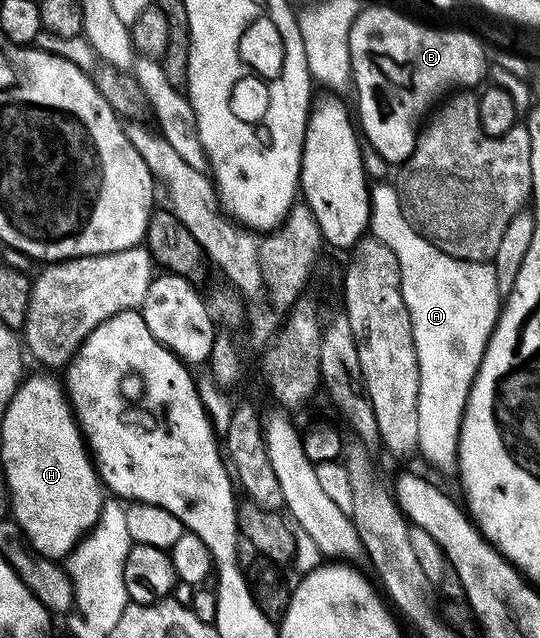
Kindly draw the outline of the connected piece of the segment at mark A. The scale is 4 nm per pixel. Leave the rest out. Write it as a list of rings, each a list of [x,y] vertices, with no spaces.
[[[380,184],[371,189],[372,197],[372,222],[370,225],[371,235],[381,240],[390,250],[394,250],[394,258],[398,258],[398,270],[400,271],[400,289],[402,298],[406,302],[406,310],[410,310],[410,326],[414,330],[414,346],[418,354],[419,366],[419,390],[418,390],[418,442],[417,451],[423,455],[438,471],[444,474],[455,475],[457,473],[457,440],[460,437],[461,418],[464,414],[465,403],[468,400],[469,390],[472,388],[473,379],[476,377],[480,368],[480,360],[484,357],[484,351],[488,345],[488,339],[492,336],[492,331],[496,329],[496,319],[500,316],[502,307],[502,297],[498,290],[498,278],[494,274],[491,263],[482,260],[459,260],[442,250],[433,246],[425,236],[421,236],[414,227],[411,220],[408,219],[404,205],[400,202],[400,193],[395,187],[388,184]]]

